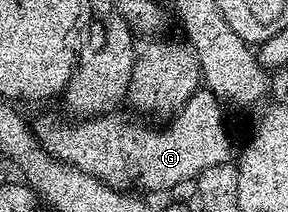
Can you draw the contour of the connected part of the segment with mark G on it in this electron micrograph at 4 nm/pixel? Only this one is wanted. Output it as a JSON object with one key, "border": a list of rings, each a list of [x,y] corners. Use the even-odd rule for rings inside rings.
{"border":[[[198,89],[191,96],[189,100],[181,107],[181,110],[172,116],[170,127],[165,127],[162,131],[156,131],[153,127],[144,127],[141,123],[132,123],[127,116],[122,113],[110,113],[107,115],[98,115],[96,117],[85,117],[80,121],[73,121],[77,123],[64,123],[61,119],[52,119],[49,115],[41,115],[37,119],[37,124],[33,123],[31,130],[37,137],[37,142],[41,144],[47,154],[54,155],[56,159],[60,159],[63,163],[70,163],[72,167],[78,167],[83,173],[87,173],[91,177],[95,177],[101,183],[105,183],[108,187],[114,189],[129,189],[129,186],[134,183],[141,191],[161,191],[164,187],[177,187],[180,183],[196,180],[197,176],[201,174],[203,169],[211,169],[211,165],[219,165],[220,163],[230,162],[229,156],[229,135],[225,132],[225,123],[221,120],[221,107],[216,95],[208,89]]]}

